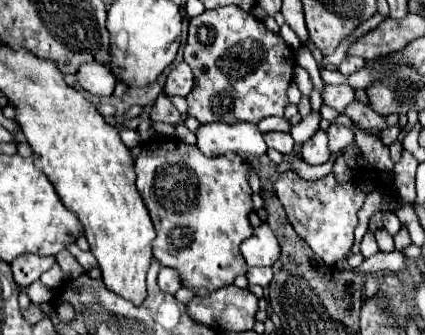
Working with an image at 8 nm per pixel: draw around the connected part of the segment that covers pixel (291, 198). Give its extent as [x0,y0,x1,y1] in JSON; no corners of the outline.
[273,166,385,266]

